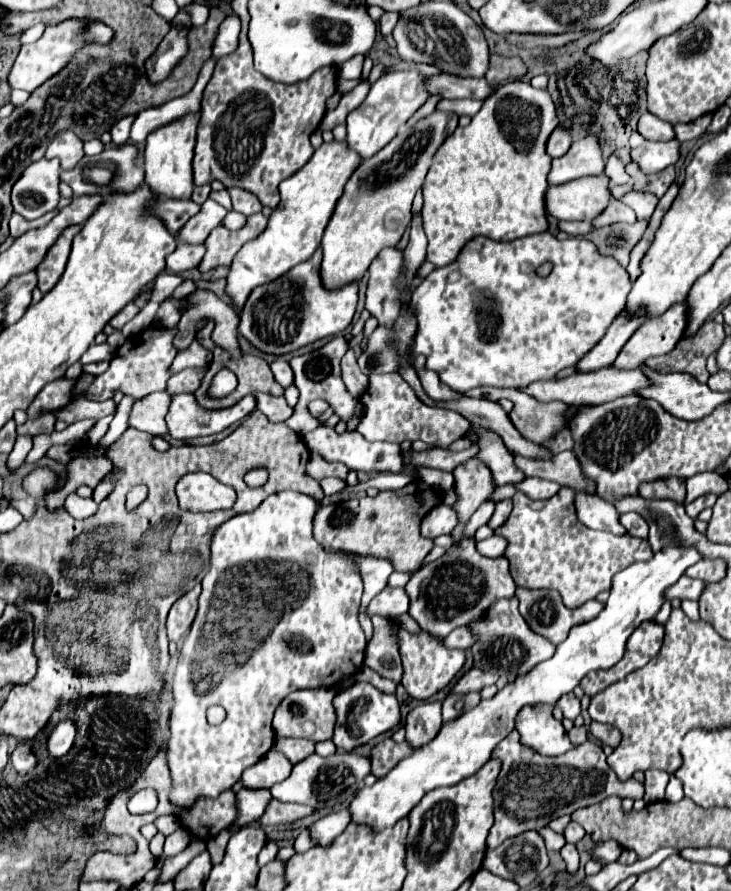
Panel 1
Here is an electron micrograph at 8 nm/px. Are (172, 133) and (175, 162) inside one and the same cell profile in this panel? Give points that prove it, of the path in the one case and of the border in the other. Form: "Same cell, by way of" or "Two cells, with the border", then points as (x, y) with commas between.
Same cell, by way of (182, 148)

